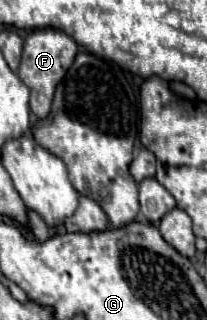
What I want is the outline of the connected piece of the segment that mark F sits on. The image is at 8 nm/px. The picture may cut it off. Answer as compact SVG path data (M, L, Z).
M44 28L44 30L34 30L26 40L24 40L24 50L22 50L22 64L18 68L20 80L30 88L30 110L38 118L46 118L50 112L54 90L56 84L64 78L68 68L72 66L74 58L78 54L78 44L62 30L56 28Z

